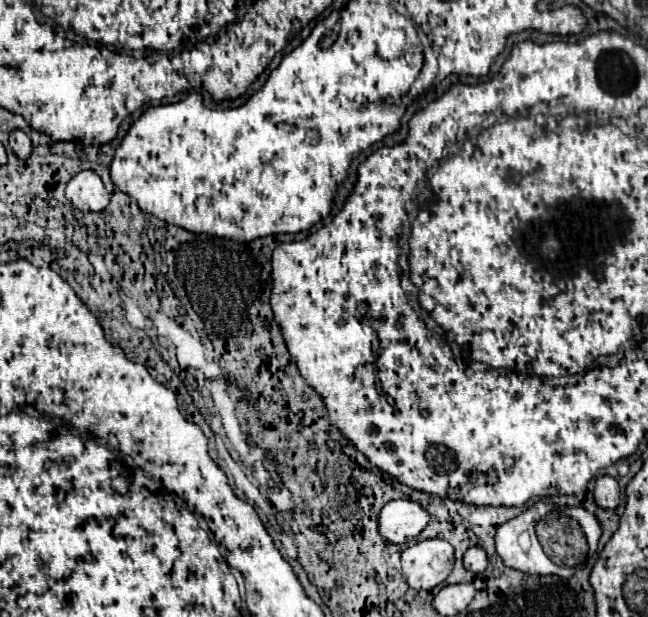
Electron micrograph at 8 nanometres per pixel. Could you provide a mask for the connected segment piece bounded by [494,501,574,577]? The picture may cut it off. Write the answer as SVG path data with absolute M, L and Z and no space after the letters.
M538 501L538 503L534 503L534 507L526 509L524 513L520 513L520 515L514 517L514 519L510 519L508 523L500 525L498 531L496 531L496 537L494 537L494 539L496 539L496 553L500 555L500 559L504 561L506 567L518 569L518 571L528 573L528 575L550 575L550 573L554 573L554 575L560 575L560 577L570 577L570 575L574 575L574 573L570 573L572 569L570 569L570 567L554 565L554 563L546 557L546 553L542 551L542 547L540 547L540 543L538 543L538 537L536 537L536 533L534 533L534 527L536 527L536 523L538 523L544 515L546 515L546 503Z

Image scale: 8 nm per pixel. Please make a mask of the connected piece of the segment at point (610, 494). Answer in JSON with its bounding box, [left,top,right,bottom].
[594,475,620,509]

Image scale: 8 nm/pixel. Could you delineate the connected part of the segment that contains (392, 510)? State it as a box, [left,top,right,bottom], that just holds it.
[378,499,430,545]

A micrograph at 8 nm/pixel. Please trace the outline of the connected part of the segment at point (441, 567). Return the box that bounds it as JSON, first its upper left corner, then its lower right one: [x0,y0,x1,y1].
[402,539,454,591]

